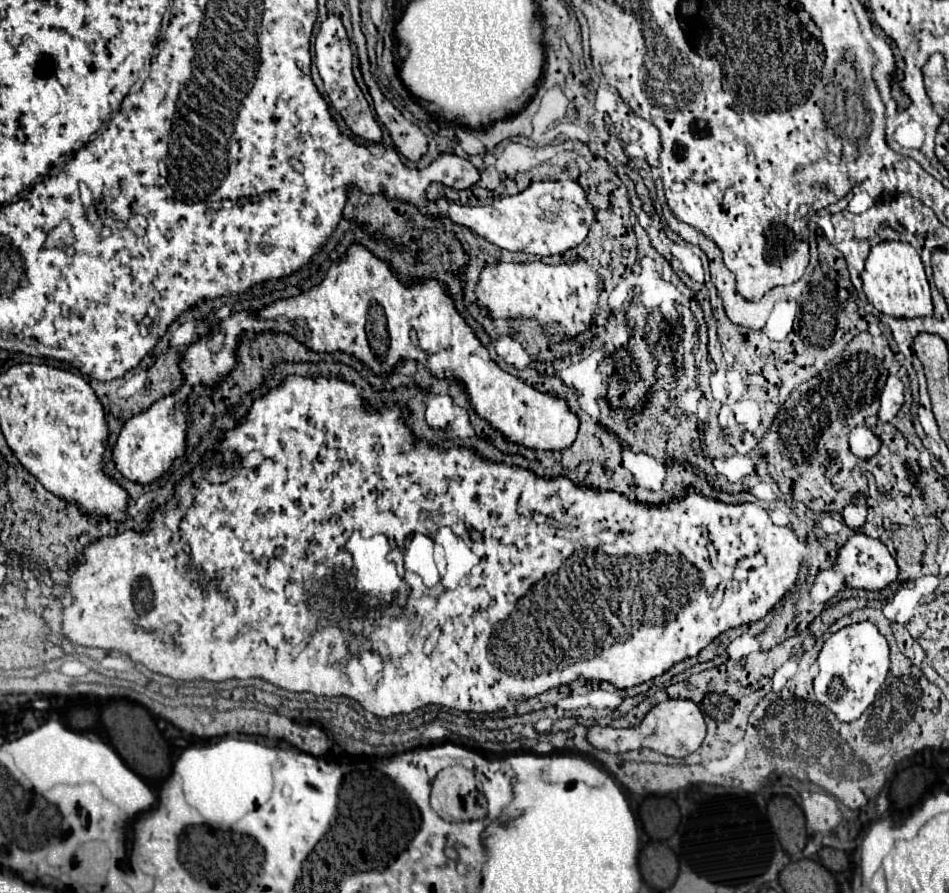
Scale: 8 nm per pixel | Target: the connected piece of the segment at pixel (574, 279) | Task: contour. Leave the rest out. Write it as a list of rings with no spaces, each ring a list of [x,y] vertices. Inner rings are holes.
[[[575,258],[569,262],[561,262],[557,266],[545,262],[497,262],[495,266],[487,264],[475,286],[475,304],[481,306],[493,320],[531,320],[535,318],[543,332],[547,334],[549,342],[565,342],[577,338],[579,334],[587,332],[593,326],[597,316],[597,302],[601,294],[601,278],[599,272],[585,260]]]

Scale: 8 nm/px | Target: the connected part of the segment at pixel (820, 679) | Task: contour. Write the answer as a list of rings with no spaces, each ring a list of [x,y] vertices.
[[[851,624],[829,638],[829,644],[825,644],[819,652],[817,664],[819,672],[813,682],[815,698],[827,706],[841,722],[855,722],[875,702],[877,692],[889,674],[889,644],[885,636],[879,634],[875,624]]]

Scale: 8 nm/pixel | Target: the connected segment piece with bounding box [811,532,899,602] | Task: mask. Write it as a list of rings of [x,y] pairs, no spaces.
[[[853,534],[847,544],[839,550],[837,562],[833,568],[819,572],[819,576],[815,578],[815,584],[811,588],[811,598],[815,602],[827,602],[831,600],[843,586],[851,586],[851,588],[861,588],[861,590],[871,590],[871,592],[879,592],[883,588],[887,588],[891,582],[895,582],[899,576],[899,566],[895,562],[895,558],[889,554],[889,550],[885,548],[883,542],[873,540],[865,534]]]

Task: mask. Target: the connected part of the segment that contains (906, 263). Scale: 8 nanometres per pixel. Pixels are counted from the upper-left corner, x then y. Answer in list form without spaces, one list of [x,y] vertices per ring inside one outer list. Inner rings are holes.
[[[881,242],[873,246],[861,274],[867,300],[883,314],[893,318],[925,318],[933,314],[931,290],[923,270],[923,262],[907,242]]]

